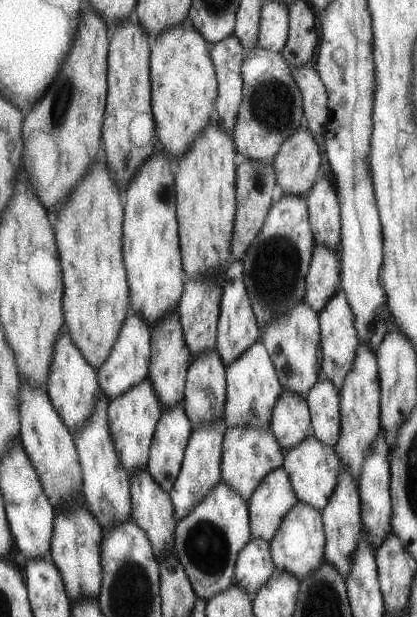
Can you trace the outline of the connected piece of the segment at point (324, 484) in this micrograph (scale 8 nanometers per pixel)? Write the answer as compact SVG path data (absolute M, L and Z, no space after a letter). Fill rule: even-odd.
M308 435L296 447L283 451L283 457L284 463L282 463L281 468L288 475L297 500L314 507L316 511L321 511L323 507L326 507L326 503L334 491L336 479L338 479L338 467L340 465L334 448L324 445L314 436Z

